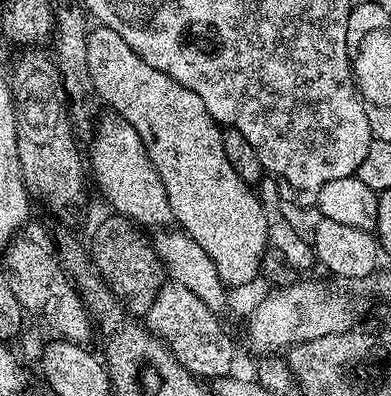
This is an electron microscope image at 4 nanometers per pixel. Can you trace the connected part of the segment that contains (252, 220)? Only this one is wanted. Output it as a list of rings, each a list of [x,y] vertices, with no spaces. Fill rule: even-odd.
[[[96,26],[89,31],[86,66],[93,91],[112,107],[109,109],[115,115],[126,118],[126,122],[138,130],[138,138],[142,138],[150,154],[150,162],[154,162],[154,170],[158,170],[158,178],[162,178],[162,186],[166,186],[173,221],[186,235],[194,238],[194,242],[198,242],[198,246],[202,246],[210,258],[214,258],[218,278],[222,278],[225,286],[235,290],[250,283],[260,272],[260,259],[264,251],[270,248],[266,214],[253,185],[247,184],[238,170],[230,166],[230,158],[226,158],[226,150],[222,150],[224,133],[210,110],[206,110],[206,102],[202,102],[194,90],[182,86],[182,82],[174,82],[174,78],[162,74],[162,70],[154,70],[150,62],[142,62],[139,54],[126,46],[118,30]]]

